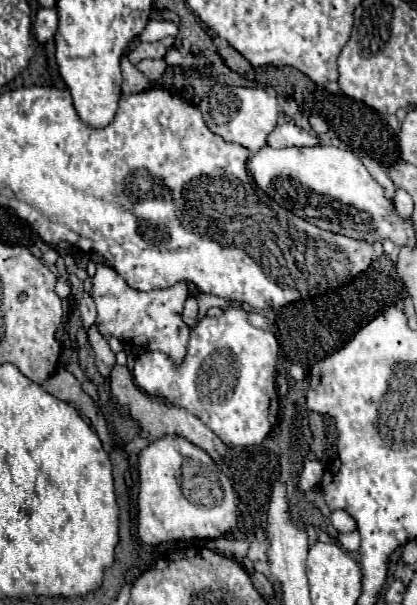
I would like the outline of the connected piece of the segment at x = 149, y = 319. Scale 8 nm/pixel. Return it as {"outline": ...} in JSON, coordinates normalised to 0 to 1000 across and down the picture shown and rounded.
{"outline":[[[235,438],[221,458],[221,491],[235,511],[230,540],[249,557],[283,557],[331,574],[355,574],[355,580],[384,580],[403,587],[422,603],[446,590],[446,570],[456,560],[456,540],[436,527],[436,507],[451,494],[451,471],[441,464],[403,478],[326,481],[259,438]]]}

